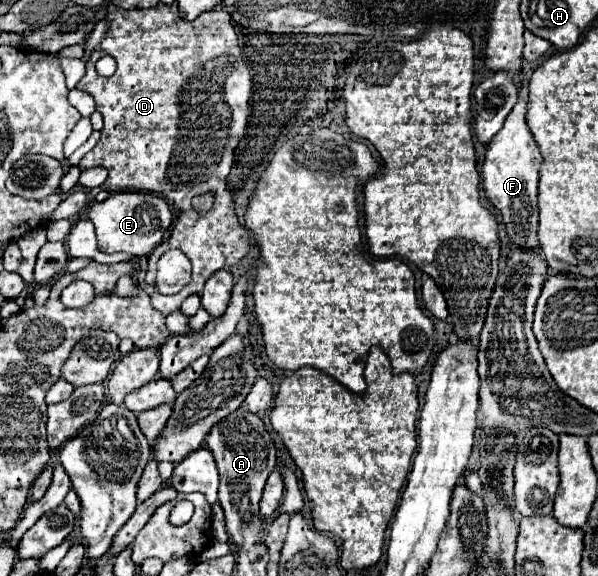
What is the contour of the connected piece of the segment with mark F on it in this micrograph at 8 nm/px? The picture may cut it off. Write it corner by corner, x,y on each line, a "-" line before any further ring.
518,100
512,112
506,116
502,130
490,140
486,160
482,166
484,190
490,202
502,212
508,238
518,248
538,248
538,206
536,206
536,192
538,192
538,170
542,164
540,150
530,134
526,124
526,110
528,100

